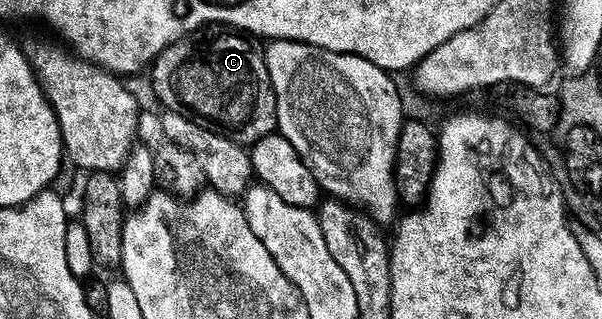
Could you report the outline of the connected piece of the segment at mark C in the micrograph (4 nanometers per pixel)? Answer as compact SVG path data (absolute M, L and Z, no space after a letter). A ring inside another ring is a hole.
M210 24L195 30L190 37L176 40L161 50L149 67L149 74L155 96L166 105L169 113L179 114L204 128L216 130L238 146L249 148L264 136L275 133L278 124L276 96L268 76L266 51L257 37L244 30L221 24Z

